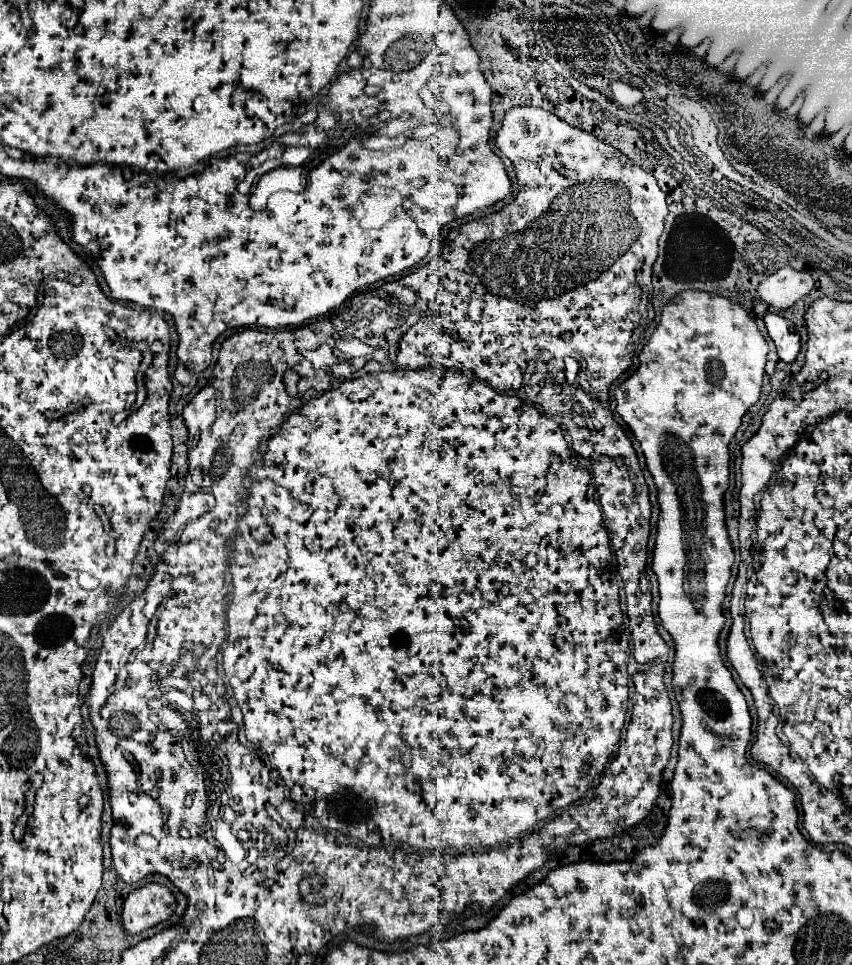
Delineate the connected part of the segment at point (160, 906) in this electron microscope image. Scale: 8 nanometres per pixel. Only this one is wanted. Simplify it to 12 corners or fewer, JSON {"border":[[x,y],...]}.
{"border":[[162,884],[128,894],[126,932],[140,934],[176,912]]}

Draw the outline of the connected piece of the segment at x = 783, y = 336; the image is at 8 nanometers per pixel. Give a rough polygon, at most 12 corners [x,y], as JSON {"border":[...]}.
{"border":[[766,314],[764,322],[784,362],[800,352],[796,324],[782,314]]}

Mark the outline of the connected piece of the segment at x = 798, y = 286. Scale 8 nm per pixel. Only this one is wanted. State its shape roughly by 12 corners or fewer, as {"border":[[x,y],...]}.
{"border":[[784,266],[758,286],[774,308],[786,310],[806,296],[810,272]]}

